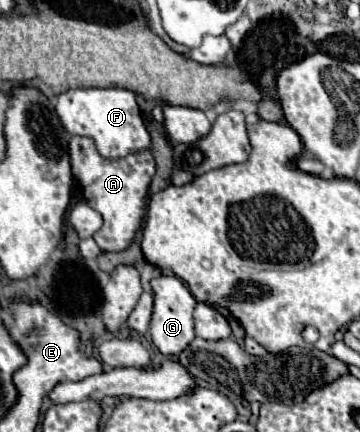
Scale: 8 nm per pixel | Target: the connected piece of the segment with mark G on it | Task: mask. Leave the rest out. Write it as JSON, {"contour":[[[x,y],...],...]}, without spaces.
{"contour":[[[162,275],[158,279],[152,279],[152,289],[154,289],[154,313],[150,321],[152,343],[162,355],[178,355],[194,339],[192,313],[196,307],[196,299],[188,291],[188,287],[178,277],[172,277],[172,275],[170,277]]]}

